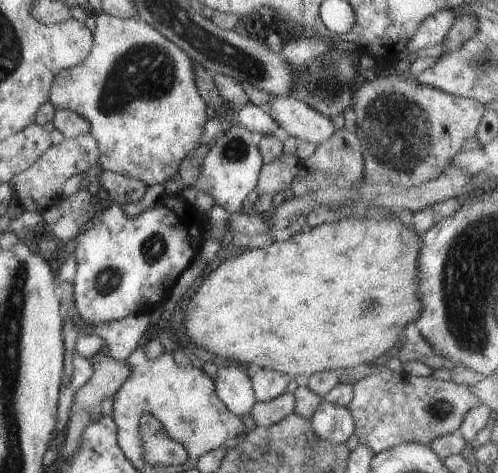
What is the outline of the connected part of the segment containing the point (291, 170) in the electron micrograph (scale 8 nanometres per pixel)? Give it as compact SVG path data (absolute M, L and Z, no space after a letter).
M288 149L269 164L262 164L254 191L258 196L273 196L285 190L297 174L298 158Z

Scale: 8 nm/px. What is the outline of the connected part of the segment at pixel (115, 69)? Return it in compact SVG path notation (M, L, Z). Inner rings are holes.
M96 12L89 54L79 64L57 72L48 94L54 110L70 110L88 122L88 133L99 149L95 167L86 174L88 179L97 171L109 171L148 186L163 184L175 176L181 159L200 145L206 121L205 101L197 94L195 76L189 73L189 67L193 65L193 60L183 50L149 24L133 16L117 18Z

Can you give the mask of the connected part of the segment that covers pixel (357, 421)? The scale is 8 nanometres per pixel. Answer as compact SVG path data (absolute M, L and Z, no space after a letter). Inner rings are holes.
M378 366L353 384L353 398L346 407L353 419L353 434L358 442L377 454L403 442L428 445L439 436L451 434L459 428L463 416L477 406L481 406L481 402L469 392L469 386L431 376L412 376L404 371L393 372Z

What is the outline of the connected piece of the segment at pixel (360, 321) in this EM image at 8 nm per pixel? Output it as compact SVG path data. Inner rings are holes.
M343 216L337 221L320 224L313 228L305 228L290 236L285 241L273 241L268 246L249 247L241 254L223 260L215 270L211 270L201 284L195 288L193 296L187 300L187 308L183 312L183 333L187 342L203 348L205 352L217 356L227 362L237 362L243 366L257 364L259 369L273 370L286 376L288 380L299 374L312 375L316 372L331 371L339 368L349 368L357 364L378 364L383 354L393 346L400 344L399 334L405 329L405 324L417 320L421 312L421 304L417 302L417 250L419 250L419 236L413 228L407 228L398 219L361 217L359 219Z

